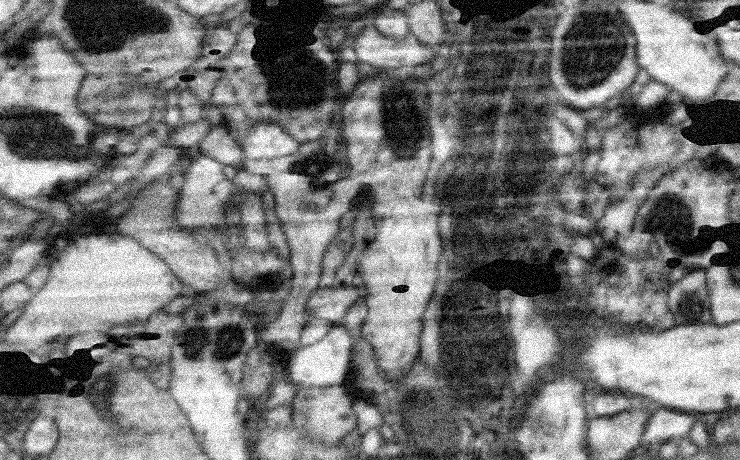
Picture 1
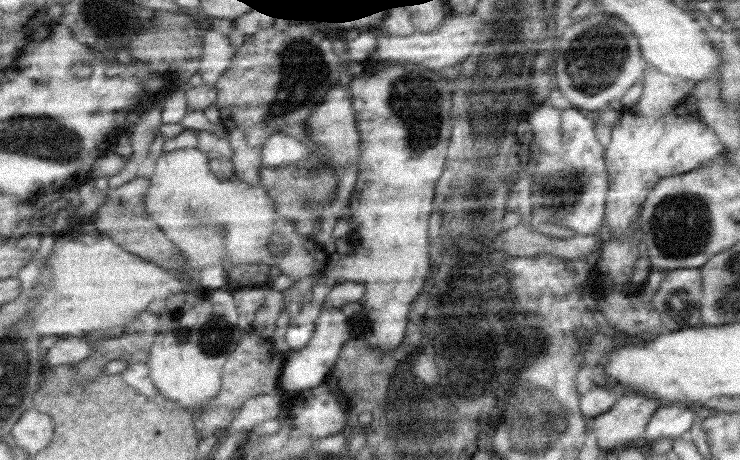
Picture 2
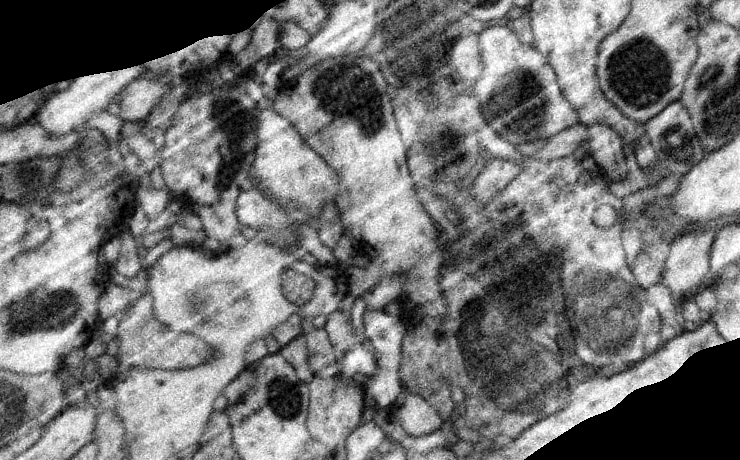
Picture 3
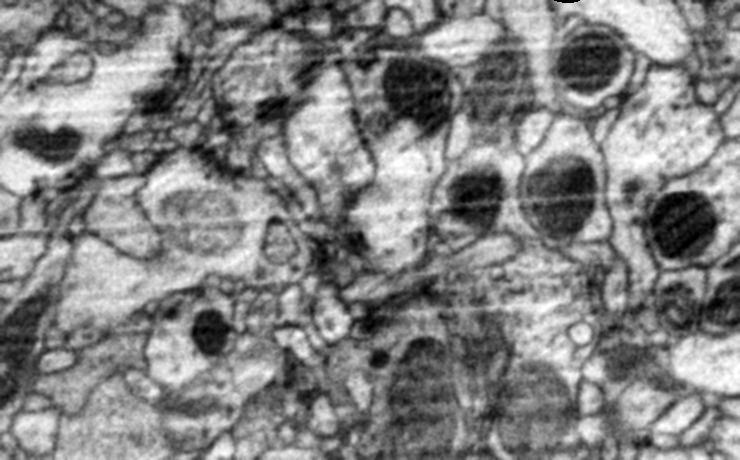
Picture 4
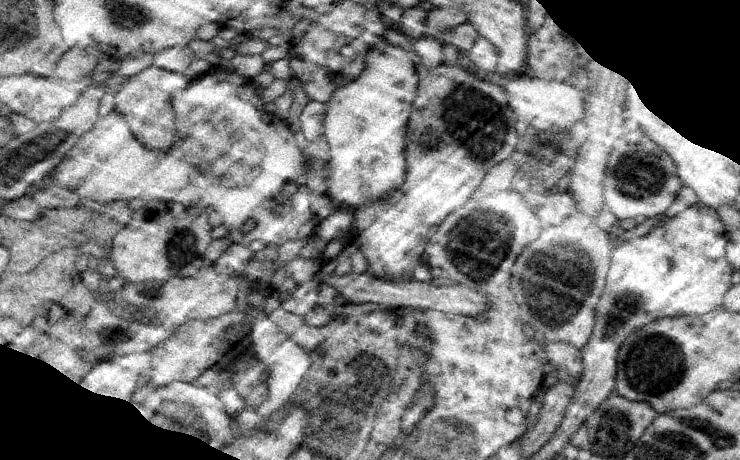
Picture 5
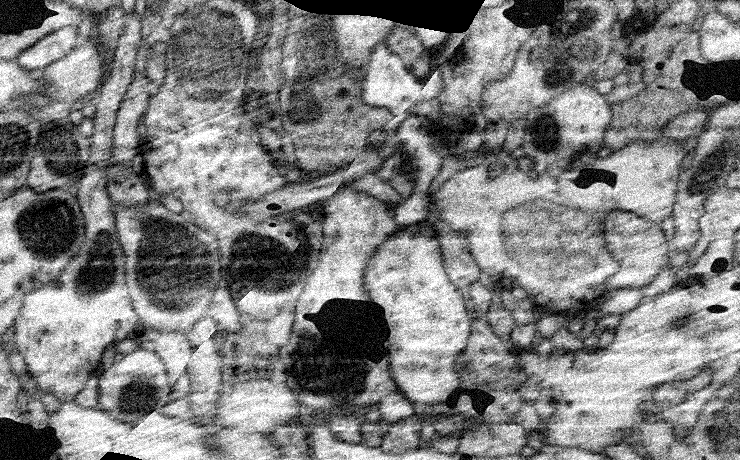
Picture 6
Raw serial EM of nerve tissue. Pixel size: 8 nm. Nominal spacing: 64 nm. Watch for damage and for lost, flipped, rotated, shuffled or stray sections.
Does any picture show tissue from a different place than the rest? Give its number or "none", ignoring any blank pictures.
none

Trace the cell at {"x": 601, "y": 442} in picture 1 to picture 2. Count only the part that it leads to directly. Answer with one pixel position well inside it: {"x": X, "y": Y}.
{"x": 616, "y": 431}

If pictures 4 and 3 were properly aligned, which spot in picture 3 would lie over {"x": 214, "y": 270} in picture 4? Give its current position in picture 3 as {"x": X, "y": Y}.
{"x": 254, "y": 342}

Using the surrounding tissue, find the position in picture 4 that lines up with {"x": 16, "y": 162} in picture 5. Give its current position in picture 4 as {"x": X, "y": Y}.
{"x": 22, "y": 325}

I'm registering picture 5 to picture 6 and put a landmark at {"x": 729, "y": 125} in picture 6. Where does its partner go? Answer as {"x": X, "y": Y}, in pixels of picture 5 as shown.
{"x": 10, "y": 178}

